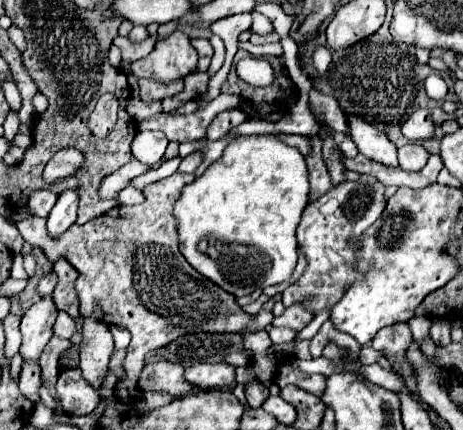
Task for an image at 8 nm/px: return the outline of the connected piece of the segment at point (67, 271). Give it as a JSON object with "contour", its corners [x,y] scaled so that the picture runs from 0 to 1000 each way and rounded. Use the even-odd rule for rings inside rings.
{"contour":[[[127,605],[114,628],[127,642],[127,660],[114,679],[114,698],[119,698],[123,721],[145,726],[153,740],[171,740],[171,693],[162,679],[166,628],[158,628],[158,619],[145,605]]]}

